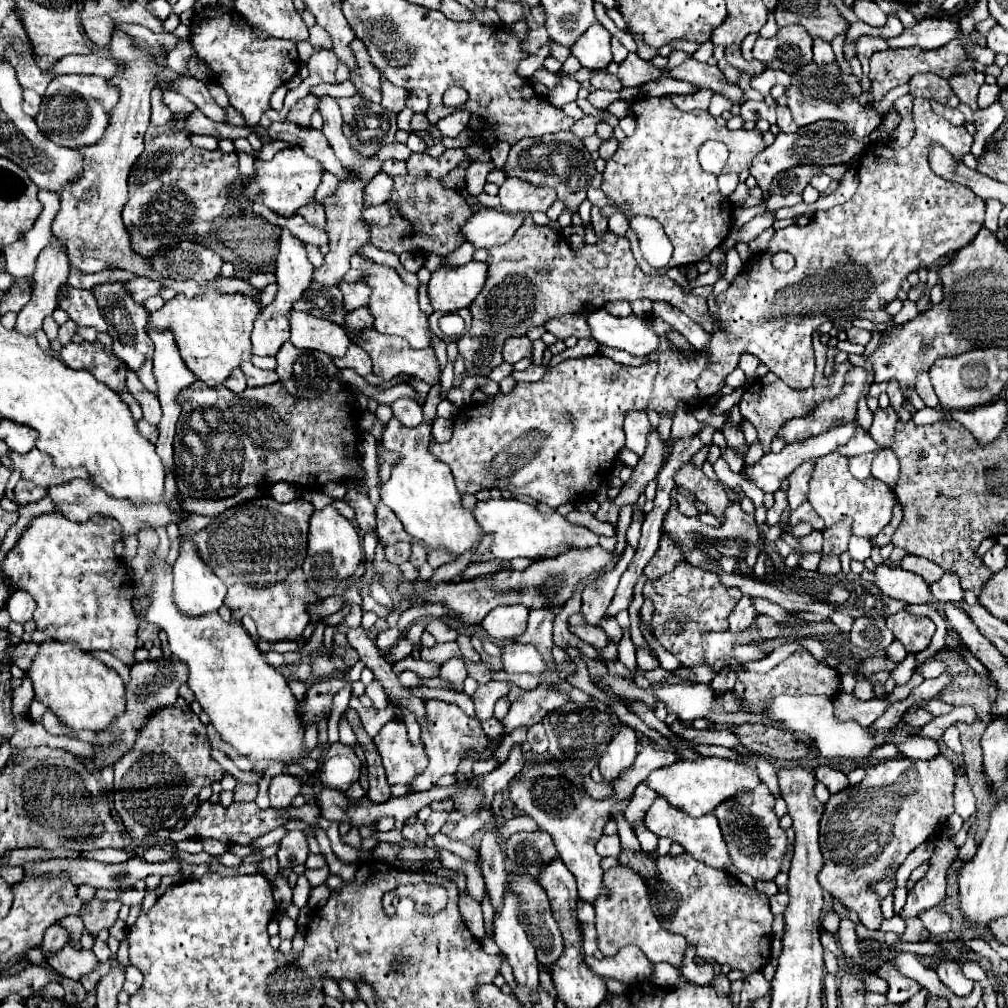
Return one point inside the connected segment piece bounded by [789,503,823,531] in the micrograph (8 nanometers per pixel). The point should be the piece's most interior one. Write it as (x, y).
(804, 512)

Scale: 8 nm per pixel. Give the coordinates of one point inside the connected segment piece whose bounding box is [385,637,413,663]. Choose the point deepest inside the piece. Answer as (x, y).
(403, 648)

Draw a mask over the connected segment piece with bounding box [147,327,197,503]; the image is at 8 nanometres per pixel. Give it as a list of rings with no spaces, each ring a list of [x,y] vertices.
[[[147,327],[147,333],[155,343],[153,375],[155,375],[155,381],[157,381],[157,397],[161,401],[161,409],[163,409],[163,419],[157,425],[159,427],[159,439],[157,439],[155,447],[157,447],[157,455],[165,463],[165,501],[169,503],[171,499],[177,497],[177,485],[175,485],[175,477],[173,477],[173,435],[176,434],[177,419],[179,419],[179,413],[181,413],[179,397],[181,397],[183,389],[187,389],[189,385],[193,385],[197,381],[197,377],[183,363],[179,349],[177,349],[177,343],[175,343],[175,335],[173,335],[171,329],[159,331],[159,329],[153,329],[153,327]]]

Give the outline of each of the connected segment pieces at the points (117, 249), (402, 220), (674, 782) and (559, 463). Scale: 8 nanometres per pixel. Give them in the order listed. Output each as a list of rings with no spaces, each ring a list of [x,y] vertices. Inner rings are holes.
[[[115,31],[111,37],[111,55],[113,59],[121,61],[123,73],[119,77],[109,79],[115,87],[121,89],[121,101],[117,107],[111,111],[109,117],[109,131],[105,131],[105,139],[101,143],[95,143],[93,147],[81,147],[81,155],[85,159],[85,173],[73,187],[65,187],[61,193],[61,209],[53,221],[53,235],[59,235],[61,239],[67,241],[67,255],[69,263],[77,267],[83,273],[97,273],[103,269],[123,269],[129,273],[135,273],[137,277],[147,277],[153,281],[159,281],[163,287],[171,287],[177,293],[183,293],[187,297],[193,295],[203,295],[205,291],[215,289],[219,293],[231,295],[231,293],[241,293],[241,295],[259,295],[261,291],[249,285],[243,279],[237,277],[215,277],[213,281],[199,285],[195,279],[171,279],[163,277],[149,259],[143,259],[129,247],[129,233],[121,221],[121,209],[127,203],[127,177],[137,161],[137,157],[143,151],[143,135],[149,125],[149,95],[153,85],[157,83],[157,75],[167,69],[163,65],[155,63],[155,57],[137,49],[125,33]]]
[[[399,175],[395,177],[395,187],[387,205],[391,209],[393,219],[391,225],[389,227],[369,225],[371,243],[383,251],[393,251],[399,255],[403,251],[421,249],[435,255],[447,255],[465,243],[461,229],[469,221],[473,211],[459,191],[447,189],[439,179],[433,179],[429,175],[425,177]]]
[[[705,757],[695,763],[679,759],[677,763],[673,763],[673,767],[653,771],[645,779],[645,785],[649,789],[657,791],[673,807],[685,811],[691,817],[701,817],[701,815],[711,813],[721,801],[735,797],[741,791],[749,791],[749,789],[757,787],[757,783],[759,783],[759,775],[753,767],[745,767],[737,761],[725,761],[725,759],[717,759],[717,757]]]
[[[925,97],[913,99],[911,117],[915,123],[915,135],[911,143],[901,149],[901,153],[889,159],[877,157],[871,163],[869,151],[863,153],[857,171],[859,189],[847,203],[827,211],[817,211],[805,227],[785,227],[775,231],[769,249],[761,255],[755,255],[729,285],[729,289],[717,297],[721,323],[717,323],[719,331],[711,337],[707,349],[709,359],[707,351],[689,357],[665,339],[665,343],[661,343],[661,351],[649,355],[649,361],[641,367],[619,365],[603,355],[567,359],[555,367],[549,367],[535,383],[517,383],[511,393],[497,393],[491,405],[469,405],[463,409],[455,419],[453,437],[445,443],[433,443],[429,449],[439,461],[451,467],[459,493],[475,495],[481,489],[513,489],[513,493],[547,503],[549,507],[577,501],[587,493],[591,495],[605,477],[609,479],[613,461],[625,447],[623,419],[629,409],[651,407],[655,411],[667,409],[673,413],[677,401],[685,401],[687,405],[705,401],[721,391],[723,379],[737,367],[739,355],[743,351],[759,357],[759,361],[763,361],[771,373],[781,377],[791,389],[809,389],[815,375],[811,335],[815,329],[819,329],[819,325],[855,315],[859,311],[883,309],[897,297],[901,281],[907,277],[907,273],[931,265],[949,251],[961,249],[983,227],[985,203],[977,199],[969,187],[935,175],[927,155],[931,145],[939,143],[953,155],[957,163],[961,163],[963,155],[971,149],[973,137],[965,127],[957,127],[937,115]],[[779,251],[787,251],[795,257],[795,267],[787,273],[781,273],[771,263],[771,257]],[[563,413],[571,413],[573,421],[563,421]]]

